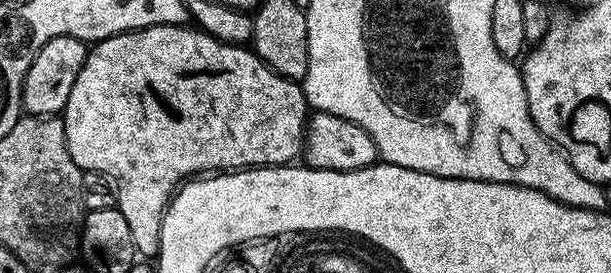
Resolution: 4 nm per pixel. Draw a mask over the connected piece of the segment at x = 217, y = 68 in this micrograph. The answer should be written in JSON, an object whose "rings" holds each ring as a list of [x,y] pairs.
{"rings":[[[157,25],[156,27],[141,27],[138,31],[126,31],[108,39],[102,39],[94,44],[87,52],[87,60],[77,73],[77,79],[70,90],[68,103],[61,112],[65,125],[65,141],[69,149],[69,157],[85,173],[98,173],[106,177],[117,188],[117,209],[121,217],[129,224],[129,233],[133,233],[133,245],[140,256],[159,254],[159,234],[163,214],[167,212],[167,205],[172,195],[180,186],[192,177],[202,176],[204,173],[230,173],[241,171],[248,167],[281,167],[296,162],[300,158],[303,141],[307,133],[309,108],[307,94],[302,86],[294,79],[286,79],[279,75],[269,64],[255,54],[250,46],[229,45],[225,41],[217,41],[217,37],[209,37],[209,33],[200,31],[194,25]]]}

